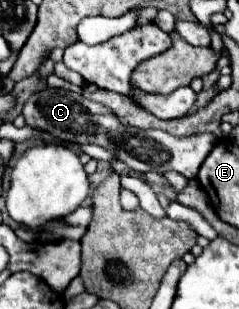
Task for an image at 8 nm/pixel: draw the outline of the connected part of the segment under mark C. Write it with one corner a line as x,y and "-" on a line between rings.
45,88
39,90
35,96
27,100
23,106
23,116
27,126
45,130
65,142
75,144
97,144
105,150
111,150
117,160
125,162
131,170
137,172
159,172
165,174
169,170
175,170
183,174
185,178
195,178
201,162
215,146
215,134
197,134
187,138
175,138
163,130
139,130
133,126
125,126
119,122
119,118
103,104
83,98
81,94
59,90
59,88

